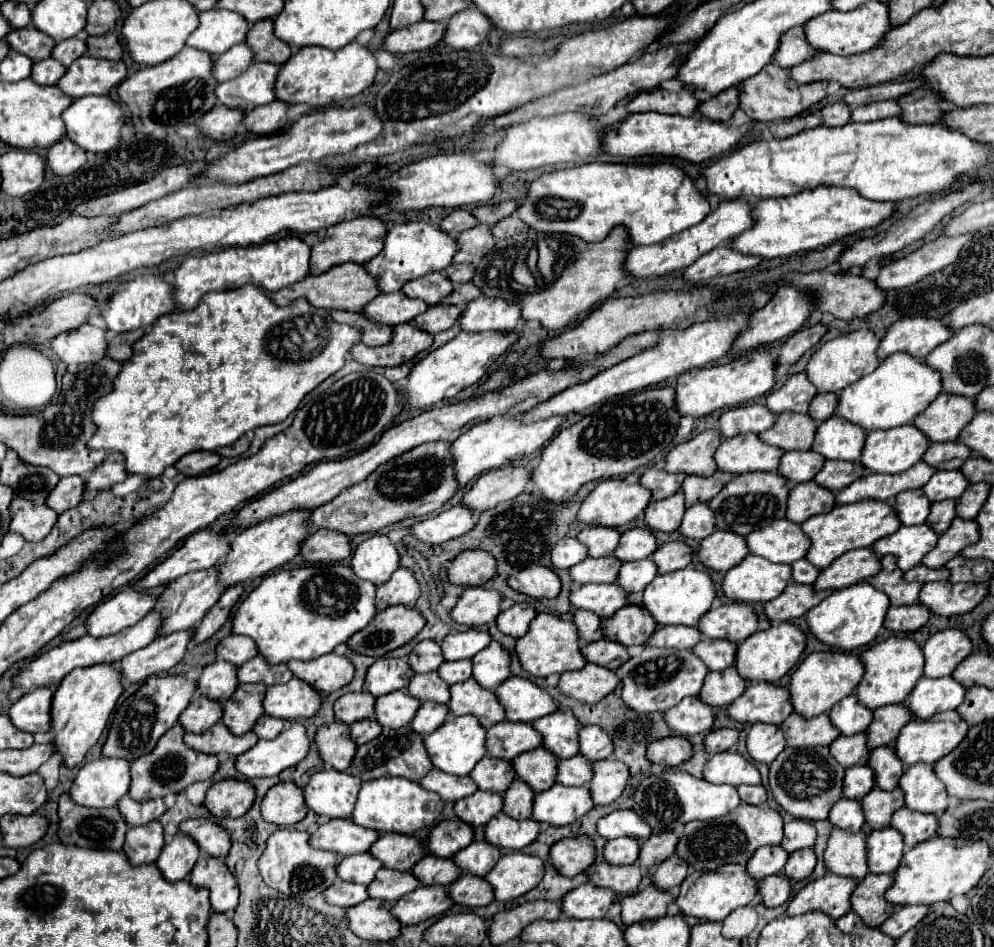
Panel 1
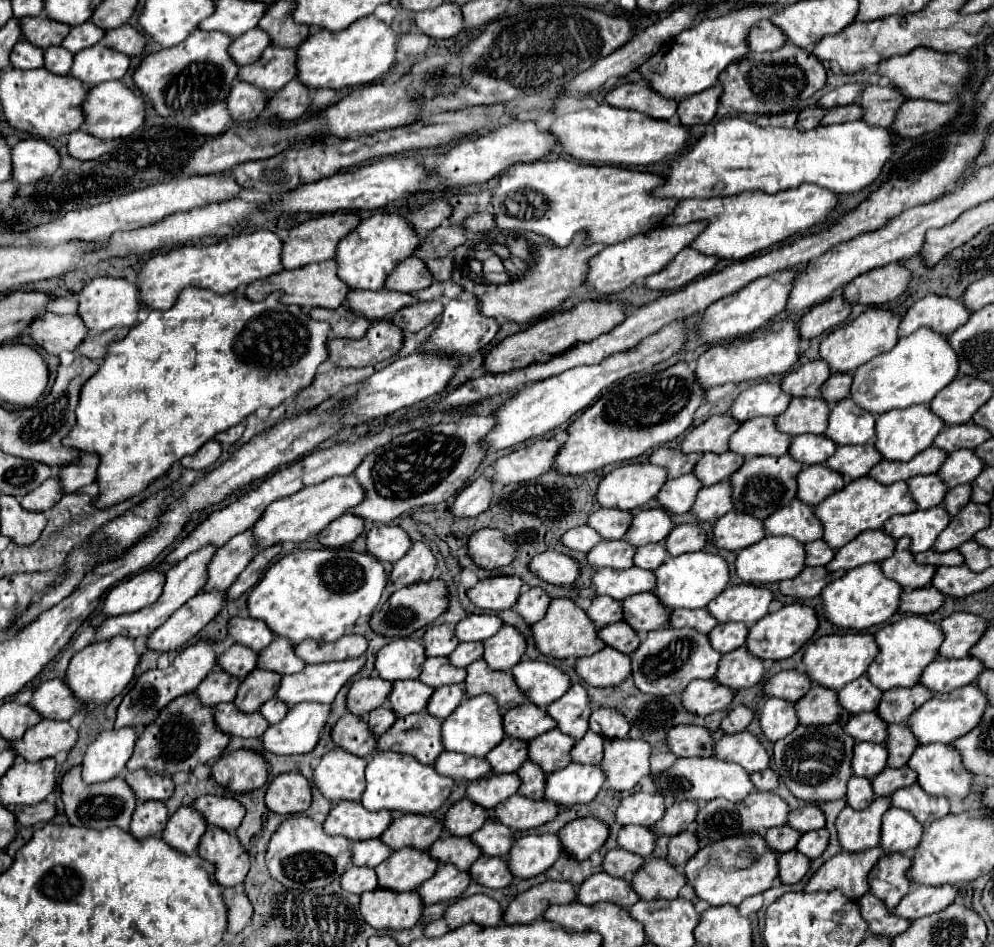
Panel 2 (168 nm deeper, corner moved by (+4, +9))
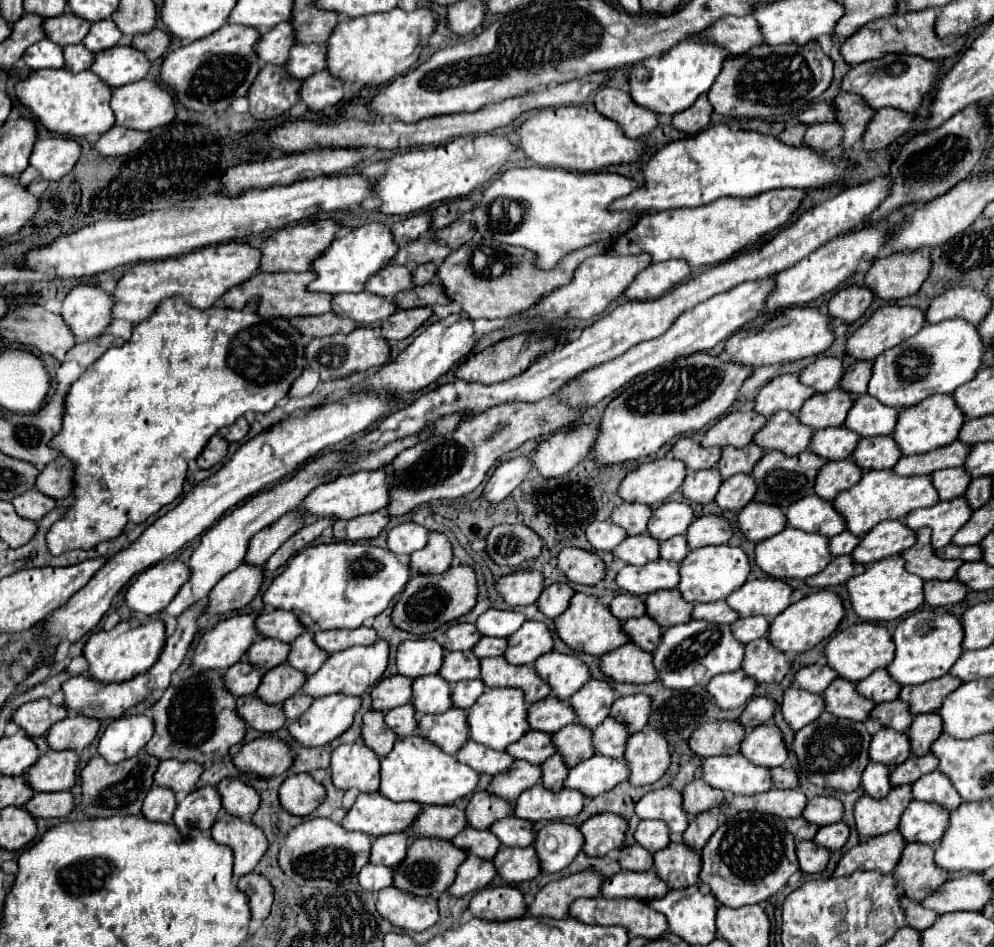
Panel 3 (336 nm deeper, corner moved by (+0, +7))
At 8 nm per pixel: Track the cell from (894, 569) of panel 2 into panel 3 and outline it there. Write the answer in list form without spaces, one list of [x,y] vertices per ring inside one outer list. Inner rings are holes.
[[[924,527],[918,531],[918,541],[914,547],[906,549],[902,557],[906,559],[906,569],[924,581],[928,579],[954,579],[956,571],[964,561],[960,559],[940,559],[936,557],[932,545],[930,545],[930,529]]]

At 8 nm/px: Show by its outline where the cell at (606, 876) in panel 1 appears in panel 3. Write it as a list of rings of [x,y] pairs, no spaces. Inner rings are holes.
[[[636,843],[636,845],[624,847],[620,851],[618,863],[626,871],[650,871],[652,869],[652,853]]]

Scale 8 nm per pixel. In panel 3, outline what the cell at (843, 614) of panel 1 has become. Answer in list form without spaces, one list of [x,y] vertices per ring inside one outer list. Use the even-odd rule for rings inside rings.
[[[892,555],[888,559],[872,563],[864,573],[846,581],[846,587],[856,615],[864,621],[892,621],[912,613],[924,603],[924,581],[904,569],[902,555]]]

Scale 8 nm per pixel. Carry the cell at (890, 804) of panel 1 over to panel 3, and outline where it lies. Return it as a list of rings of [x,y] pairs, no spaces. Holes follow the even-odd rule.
[[[932,753],[922,755],[922,757],[912,755],[912,757],[908,757],[902,765],[896,765],[896,767],[894,767],[894,771],[892,771],[892,775],[890,775],[890,783],[892,783],[892,787],[904,785],[904,783],[914,783],[914,781],[918,781],[924,773],[930,773],[930,771],[934,771],[934,769],[938,769],[938,759],[936,759]]]

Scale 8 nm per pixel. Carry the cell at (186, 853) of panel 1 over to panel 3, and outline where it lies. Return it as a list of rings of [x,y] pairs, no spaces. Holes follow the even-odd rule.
[[[206,785],[200,789],[194,789],[194,793],[188,793],[174,811],[174,823],[180,827],[182,833],[190,831],[192,827],[198,827],[202,831],[210,829],[216,821],[216,815],[222,809],[222,799],[216,787]]]

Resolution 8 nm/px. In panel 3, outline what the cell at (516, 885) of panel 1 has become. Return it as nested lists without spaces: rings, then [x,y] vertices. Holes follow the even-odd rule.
[[[564,821],[546,823],[536,835],[536,851],[542,861],[542,871],[554,873],[568,867],[582,851],[584,835],[576,825]]]

